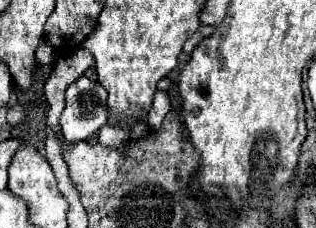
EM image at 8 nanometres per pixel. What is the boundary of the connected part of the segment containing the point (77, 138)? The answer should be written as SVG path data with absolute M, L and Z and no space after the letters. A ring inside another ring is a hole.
M80 77L66 89L66 109L60 129L68 147L86 141L108 123L106 89L88 77Z

